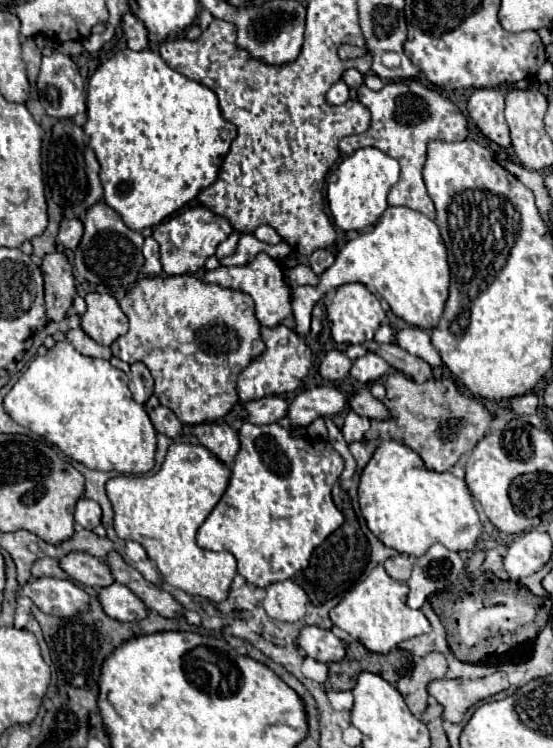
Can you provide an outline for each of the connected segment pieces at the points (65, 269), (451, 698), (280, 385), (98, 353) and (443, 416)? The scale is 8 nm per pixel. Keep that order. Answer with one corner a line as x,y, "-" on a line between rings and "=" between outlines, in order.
53,252
41,258
41,272
45,280
47,320
61,322
73,304
73,296
77,294
73,268
63,252
=
499,670
491,676
479,680
433,680
427,686
429,696
433,696
443,706
443,720
447,722
461,722
467,708
485,700
501,690
507,690
507,672
=
281,324
277,328
263,326
261,336
263,336
267,350
257,360
253,360
239,374
239,380
237,380
237,394
239,394
241,402
251,402
251,400
265,398
265,396
279,396
285,392
293,392
301,384
301,380
307,376
309,366
311,366
311,350
307,356
309,346
297,332
293,332
=
81,328
69,330
69,332
67,332
67,340
69,340
81,354
85,354
85,356
101,358
101,360
109,360
109,358
111,358
111,348
97,344
97,342
95,342
91,336
87,336
=
393,372
389,374
385,388
387,396
383,404
389,408
393,420
373,420
365,438
379,438
387,434
393,440
399,440
413,448
423,458
425,466
437,472
449,470
461,454
473,450
475,444
483,438
489,422
493,420
479,400
461,394
455,382
449,378
427,380
425,384
417,384
405,374

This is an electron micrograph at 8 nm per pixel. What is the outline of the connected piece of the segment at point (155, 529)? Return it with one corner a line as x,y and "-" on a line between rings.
171,444
167,458
157,474
149,478
117,476
107,482
107,496
115,512
113,526
117,536
123,540
139,542
147,550
149,558
155,562
165,582
185,590
191,596
203,596
211,602
223,602
229,596
229,588
237,572
237,560
231,552
211,552
199,548
195,542
195,534
199,526
205,522
205,518
211,514
215,504
219,502
219,498
223,496
229,484
229,476
231,476
229,468
221,460
217,460
207,448
199,444

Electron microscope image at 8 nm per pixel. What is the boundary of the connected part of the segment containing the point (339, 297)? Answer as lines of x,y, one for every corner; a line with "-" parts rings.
353,282
353,284
343,284
335,290
335,296
327,306
327,318
331,322
331,334
337,344
361,344
373,338
375,330
385,320
385,310
381,308
379,298
373,292
369,292
365,284

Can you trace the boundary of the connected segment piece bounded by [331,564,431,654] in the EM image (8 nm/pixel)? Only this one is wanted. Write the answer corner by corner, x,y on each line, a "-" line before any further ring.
379,564
361,584
356,584
346,593
343,600
331,610
331,620
341,630
349,632
355,640
359,640
367,650
387,654
393,646
403,640
429,634
431,624
421,610
411,610
407,606
407,584
393,580
385,568

